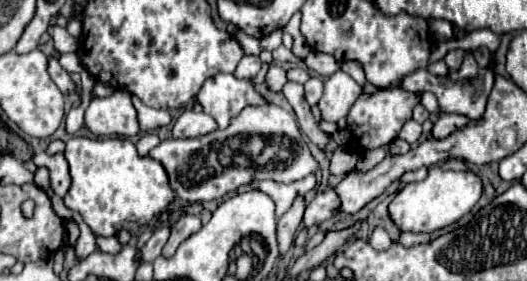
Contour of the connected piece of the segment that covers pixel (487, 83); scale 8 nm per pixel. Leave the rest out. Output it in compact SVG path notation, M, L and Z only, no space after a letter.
M471 54L465 56L463 66L457 72L451 72L447 76L429 76L427 70L415 70L401 78L401 88L407 92L435 92L439 98L439 106L443 112L457 112L467 116L469 120L479 120L483 116L485 104L487 104L487 94L493 86L493 72L489 68L479 68L475 58Z

